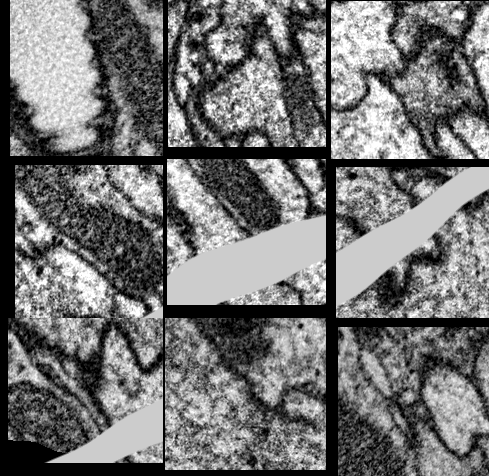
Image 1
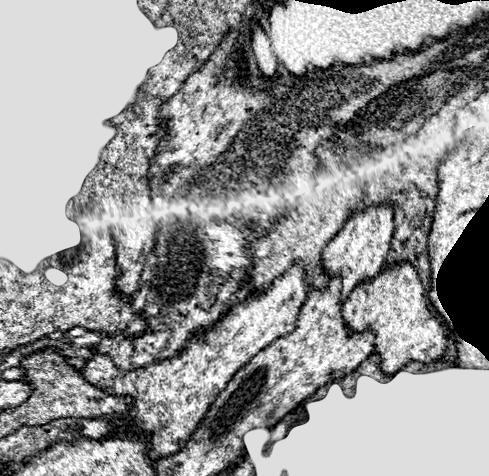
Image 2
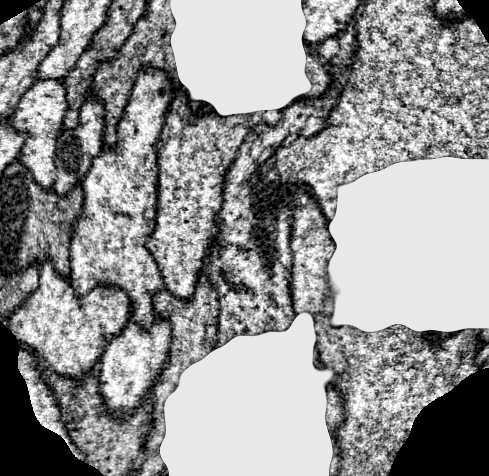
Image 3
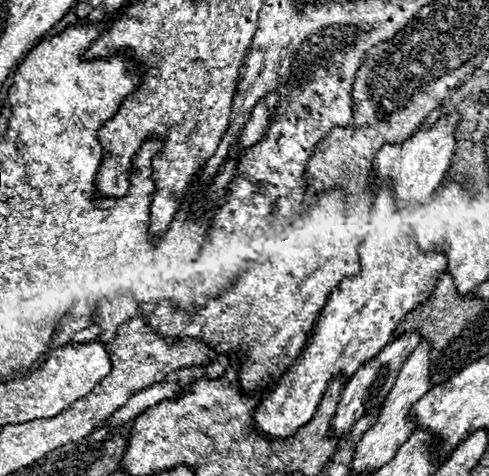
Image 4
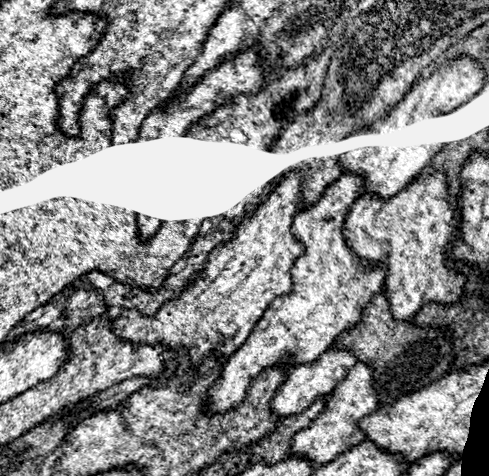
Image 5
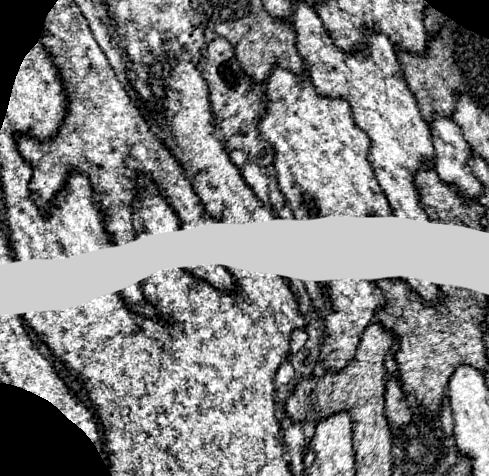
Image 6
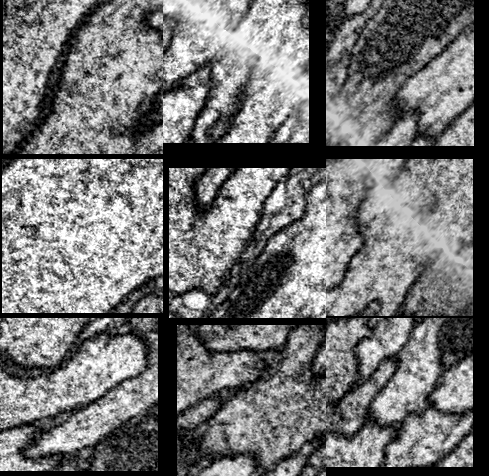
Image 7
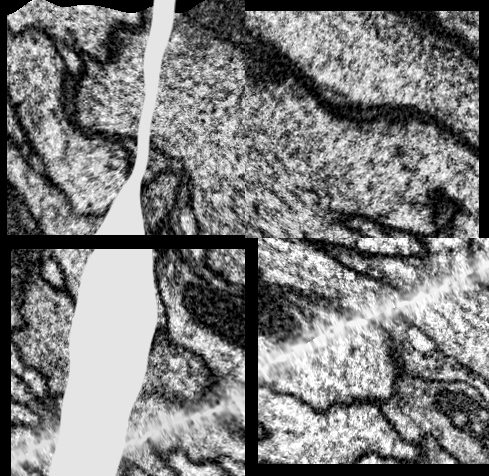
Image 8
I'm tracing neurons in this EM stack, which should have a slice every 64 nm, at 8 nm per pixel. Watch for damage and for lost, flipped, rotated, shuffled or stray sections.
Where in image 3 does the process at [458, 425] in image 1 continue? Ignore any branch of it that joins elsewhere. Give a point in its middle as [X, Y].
[133, 358]

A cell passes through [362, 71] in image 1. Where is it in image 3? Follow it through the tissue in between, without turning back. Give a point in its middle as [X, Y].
[68, 333]

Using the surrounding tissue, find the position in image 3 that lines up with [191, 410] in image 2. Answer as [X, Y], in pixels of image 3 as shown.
[177, 150]

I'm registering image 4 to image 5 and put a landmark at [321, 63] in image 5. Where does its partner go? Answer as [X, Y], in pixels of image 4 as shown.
[343, 82]

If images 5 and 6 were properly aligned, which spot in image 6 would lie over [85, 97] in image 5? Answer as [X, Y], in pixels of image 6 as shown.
[150, 290]

